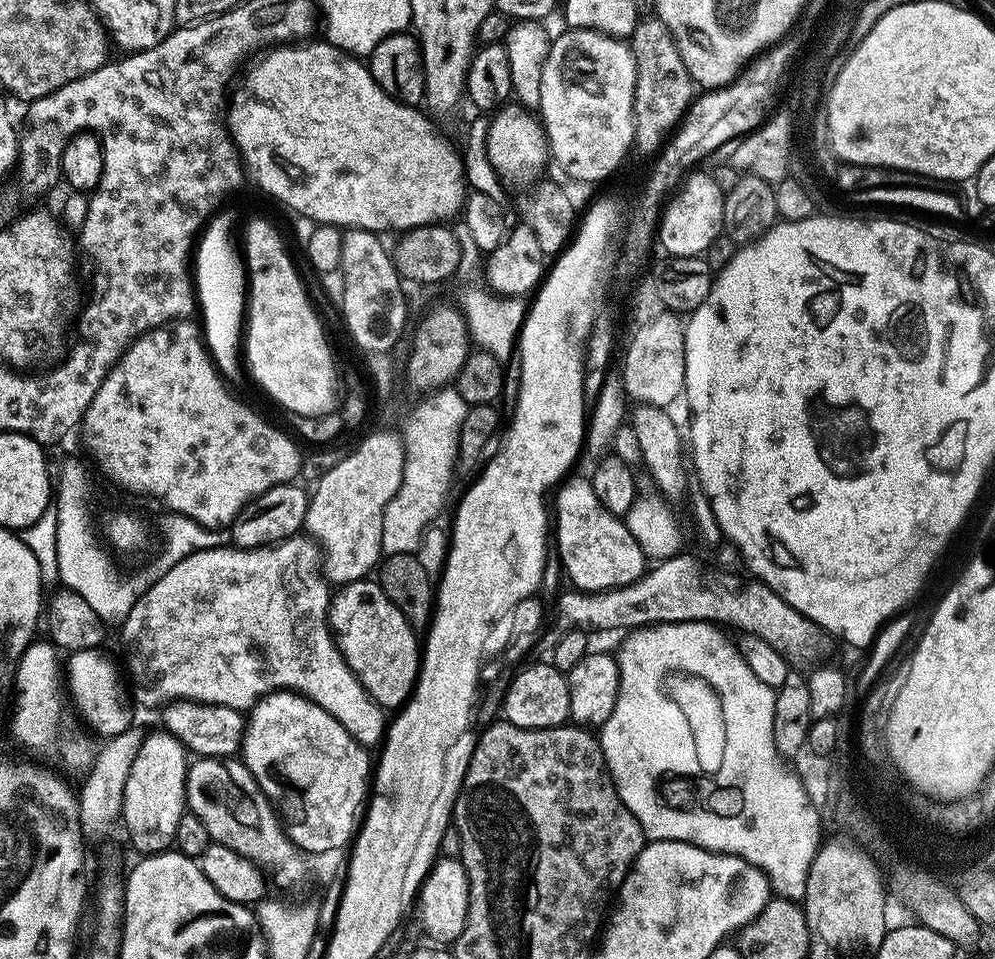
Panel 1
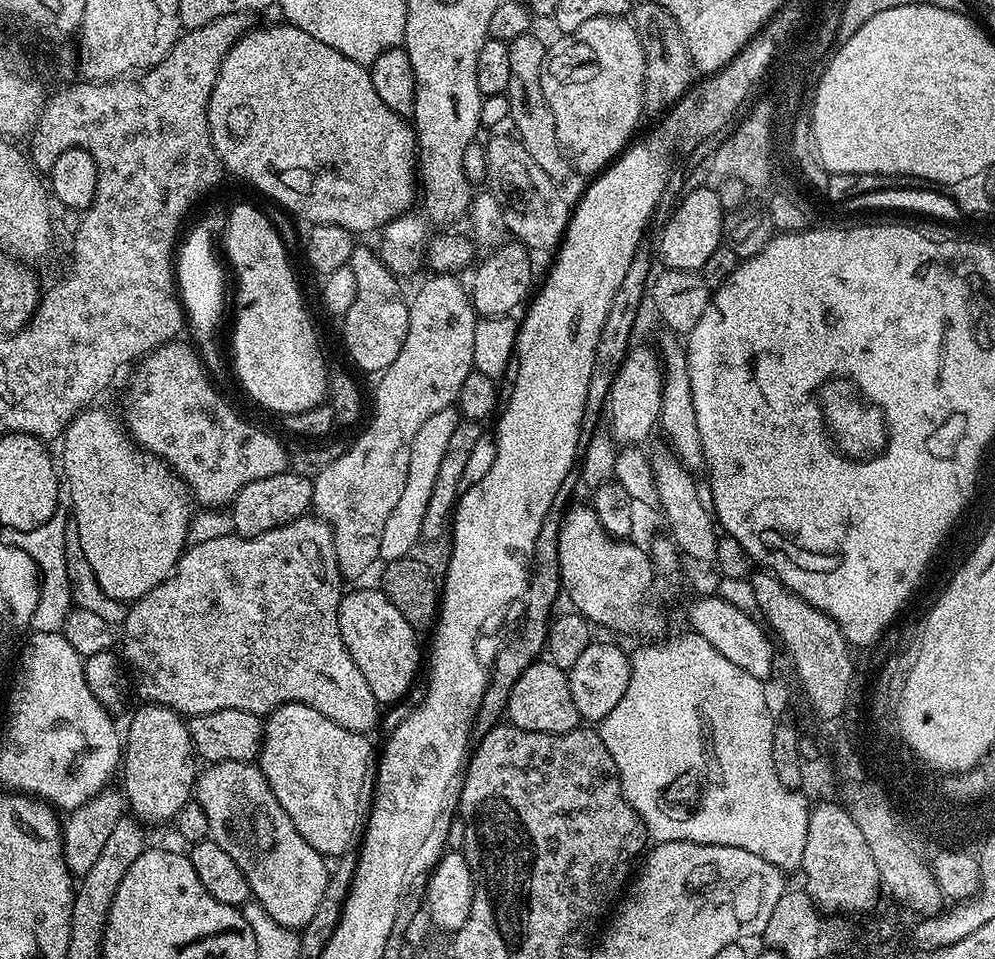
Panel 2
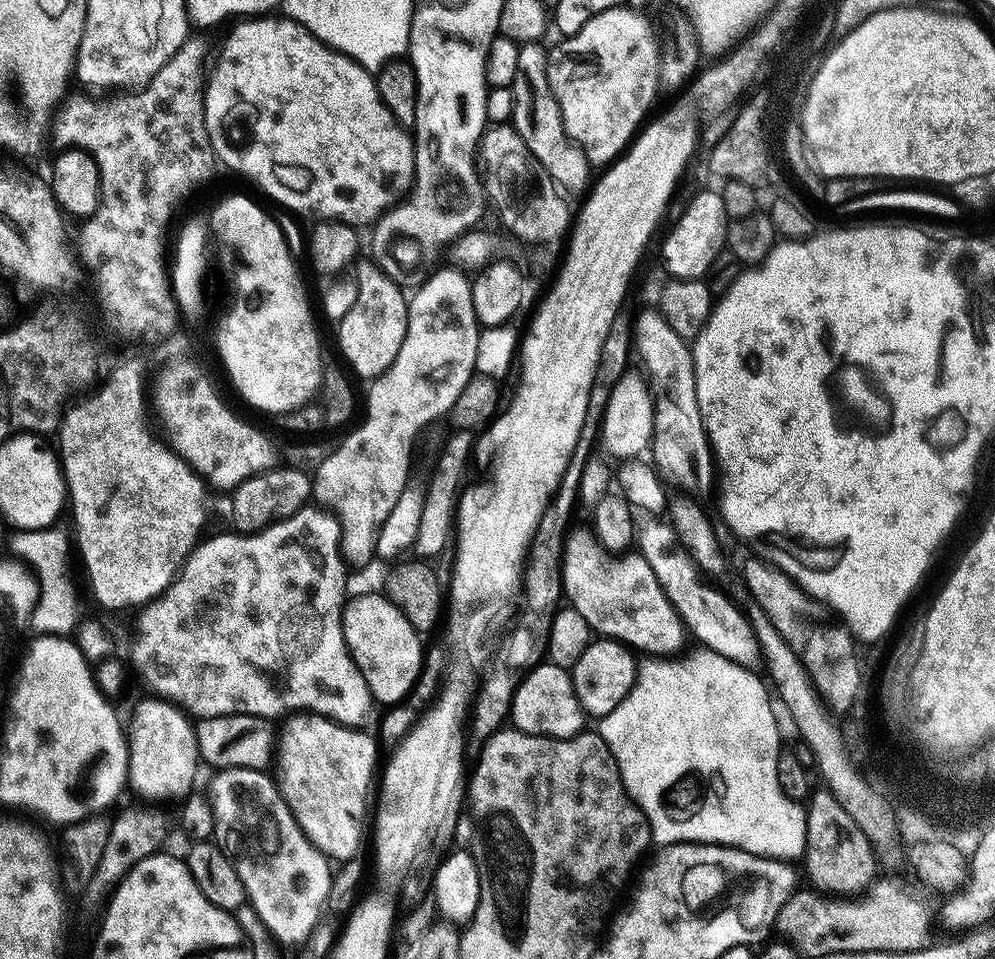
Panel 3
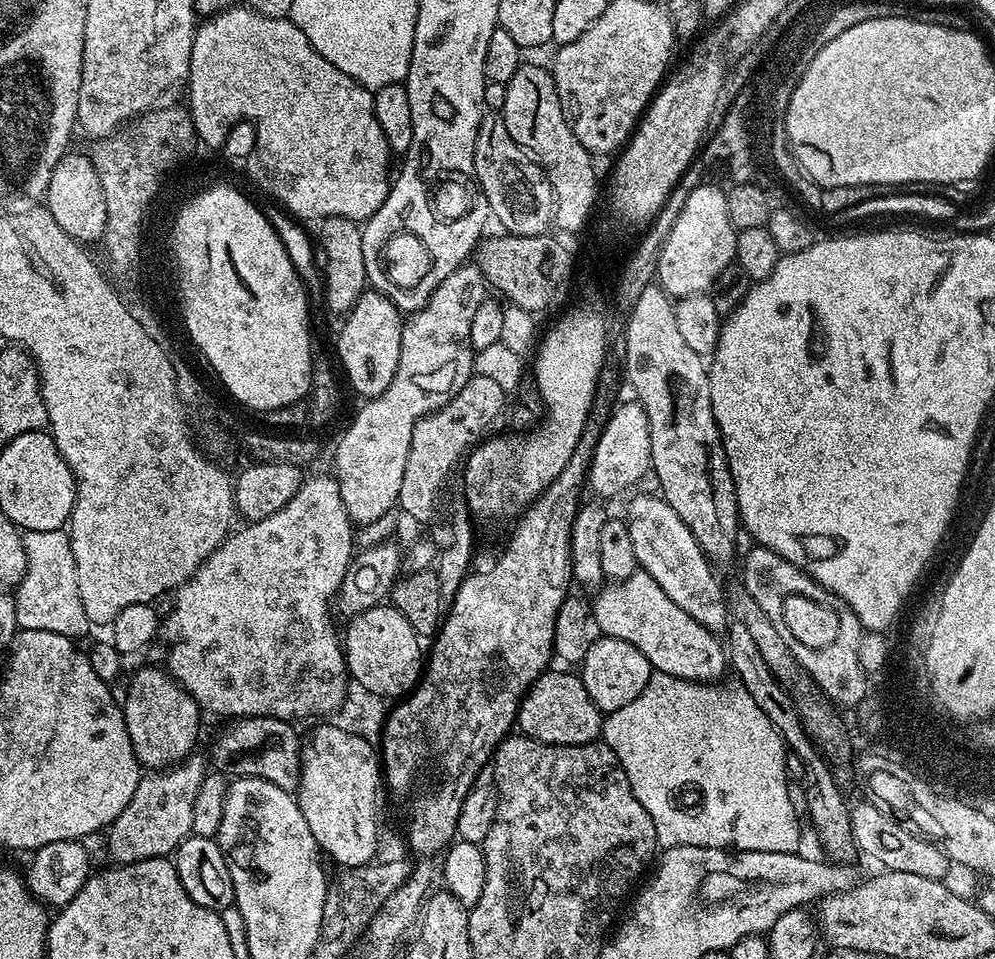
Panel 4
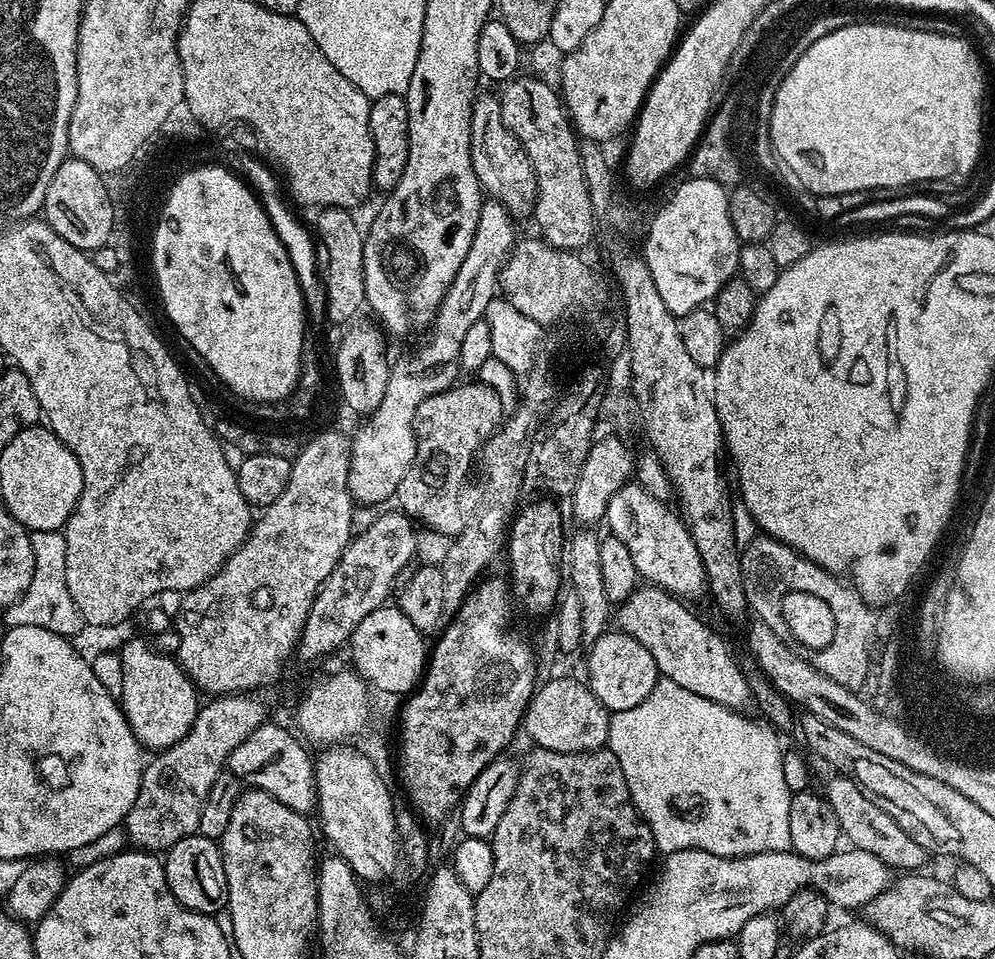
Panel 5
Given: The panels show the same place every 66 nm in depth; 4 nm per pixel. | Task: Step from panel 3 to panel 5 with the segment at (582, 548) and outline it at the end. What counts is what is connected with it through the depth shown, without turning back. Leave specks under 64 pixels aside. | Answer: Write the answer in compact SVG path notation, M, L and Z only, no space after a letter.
M642 586L617 607L617 627L641 642L646 650L650 650L656 669L663 679L678 684L684 690L698 694L710 701L725 705L732 711L743 711L751 705L752 699L744 671L738 660L734 660L727 644L704 622L702 622L679 597L673 596L663 588Z

